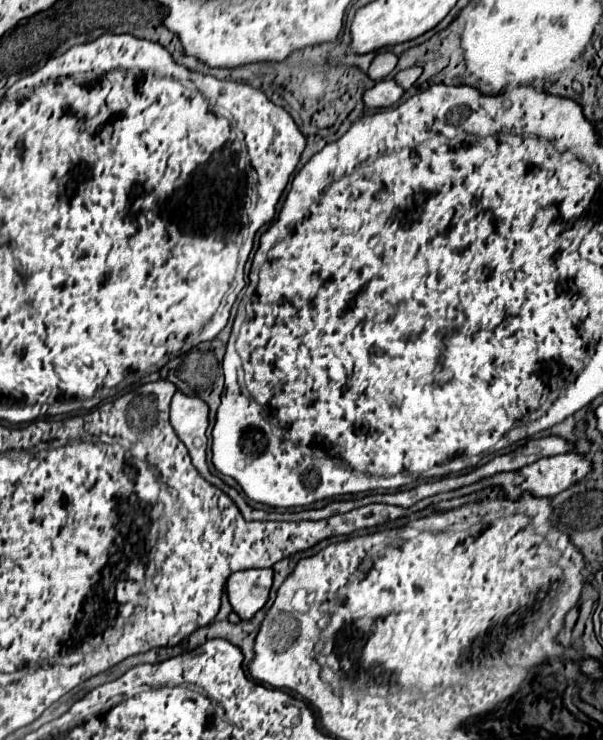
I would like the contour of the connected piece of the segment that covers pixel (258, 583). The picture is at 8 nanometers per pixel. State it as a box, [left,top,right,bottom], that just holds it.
[227,569,273,619]

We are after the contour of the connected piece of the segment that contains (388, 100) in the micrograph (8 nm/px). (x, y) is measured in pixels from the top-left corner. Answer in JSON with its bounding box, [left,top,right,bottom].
[363,79,403,109]

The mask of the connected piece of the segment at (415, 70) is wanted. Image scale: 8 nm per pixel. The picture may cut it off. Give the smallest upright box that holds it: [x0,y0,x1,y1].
[395,66,421,89]

